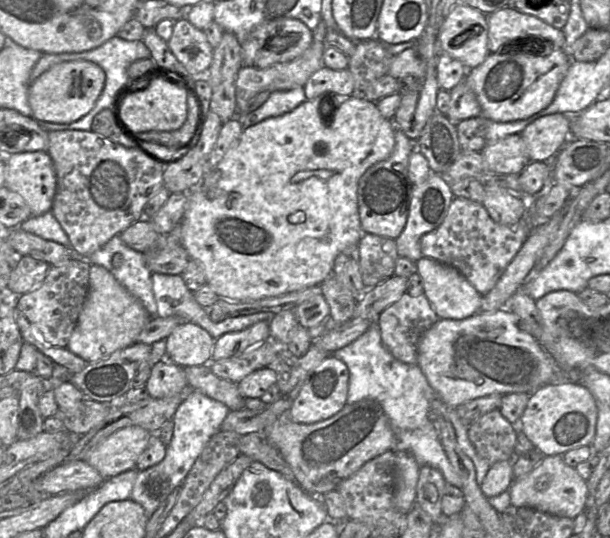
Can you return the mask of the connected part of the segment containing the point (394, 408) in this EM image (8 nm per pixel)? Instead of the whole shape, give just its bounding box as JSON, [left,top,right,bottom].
[332,321,462,489]

